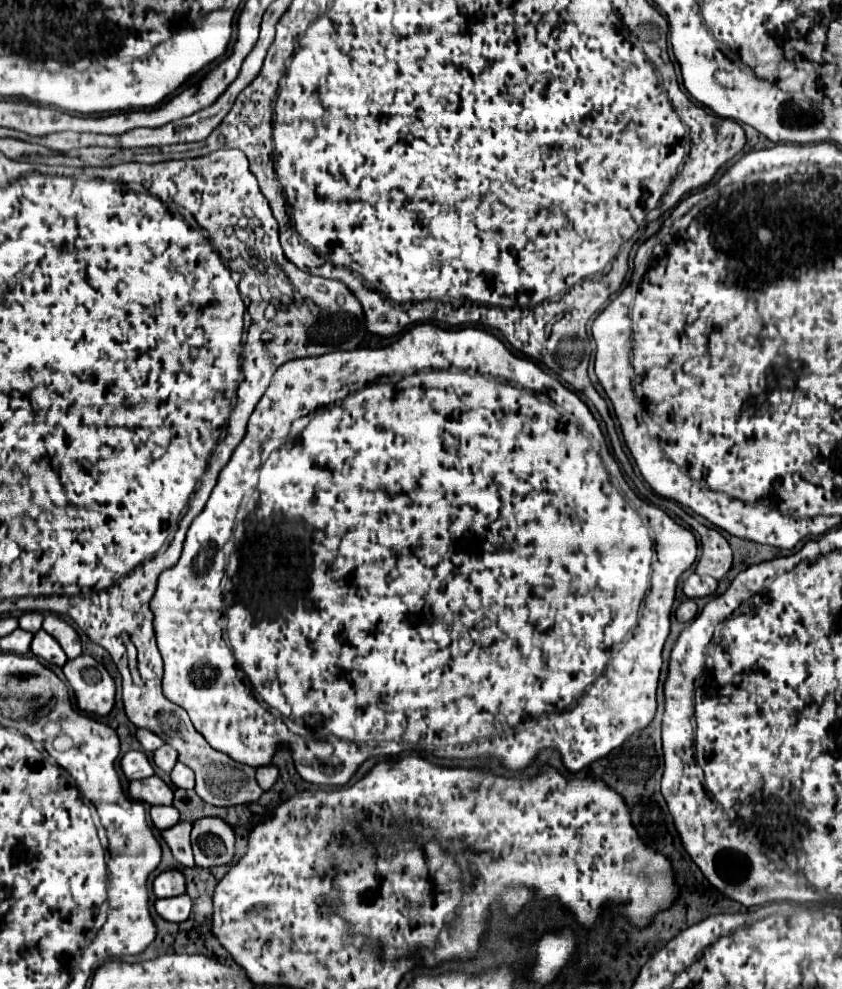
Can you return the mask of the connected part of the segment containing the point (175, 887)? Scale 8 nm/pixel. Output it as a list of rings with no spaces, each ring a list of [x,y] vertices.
[[[163,871],[153,881],[155,897],[175,897],[185,893],[185,879],[179,871]]]

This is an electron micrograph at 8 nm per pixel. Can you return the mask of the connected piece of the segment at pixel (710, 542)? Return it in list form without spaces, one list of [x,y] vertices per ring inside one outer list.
[[[683,513],[683,521],[695,529],[701,537],[701,559],[697,563],[695,573],[697,575],[711,575],[715,579],[721,579],[729,567],[731,567],[731,547],[727,543],[727,539],[711,527],[705,527],[703,523],[699,523],[695,517]]]

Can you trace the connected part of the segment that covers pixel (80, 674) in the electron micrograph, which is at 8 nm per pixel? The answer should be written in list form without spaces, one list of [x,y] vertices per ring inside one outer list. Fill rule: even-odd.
[[[79,655],[67,661],[63,673],[73,689],[77,707],[85,713],[107,715],[115,703],[115,683],[103,663],[91,655]]]

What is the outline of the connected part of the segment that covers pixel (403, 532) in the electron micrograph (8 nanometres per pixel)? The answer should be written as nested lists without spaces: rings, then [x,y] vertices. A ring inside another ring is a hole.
[[[419,323],[407,329],[405,335],[401,335],[401,339],[381,349],[360,346],[352,351],[335,351],[321,357],[287,361],[275,371],[271,385],[267,387],[265,395],[259,399],[255,411],[249,417],[243,440],[220,472],[219,481],[211,493],[211,499],[207,501],[203,513],[197,515],[195,521],[191,523],[179,563],[159,575],[157,589],[151,599],[151,611],[153,611],[157,647],[165,663],[163,693],[169,701],[183,707],[189,713],[195,729],[207,739],[207,743],[213,749],[227,753],[231,759],[243,765],[261,767],[271,763],[271,757],[277,753],[279,745],[287,745],[289,751],[293,753],[293,763],[297,773],[305,781],[317,783],[317,785],[341,787],[353,777],[357,767],[367,757],[397,755],[405,749],[425,751],[425,753],[433,753],[435,757],[455,757],[455,759],[497,757],[509,769],[523,769],[537,757],[537,753],[543,747],[553,747],[561,753],[563,763],[569,771],[573,773],[581,771],[593,761],[607,757],[615,747],[623,745],[631,733],[645,729],[653,721],[655,709],[657,709],[659,671],[663,665],[661,651],[669,635],[669,613],[675,599],[677,579],[681,577],[683,571],[687,571],[693,565],[697,557],[697,541],[693,533],[683,525],[675,523],[663,509],[655,505],[647,505],[639,501],[637,503],[637,507],[641,509],[641,515],[639,515],[639,509],[635,509],[635,505],[627,501],[627,493],[633,493],[633,491],[627,487],[627,483],[623,485],[623,481],[625,479],[621,469],[605,445],[599,423],[591,415],[589,407],[577,397],[577,393],[563,387],[557,377],[537,367],[537,363],[511,355],[511,351],[495,335],[483,329],[475,329],[475,326],[441,329],[429,323]],[[447,367],[471,369],[475,373],[453,371]],[[421,369],[431,369],[431,375],[429,375],[431,381],[407,381],[407,377],[401,377],[399,383],[393,385],[393,383],[383,383],[377,377],[379,373],[411,375]],[[565,409],[577,419],[579,425],[575,425],[575,421],[567,417]],[[307,415],[311,415],[307,429],[295,439],[287,439],[289,425],[295,419],[307,417]],[[273,433],[285,437],[285,443],[269,455],[265,465],[261,465],[256,487],[256,482],[252,484],[252,480],[243,479],[244,474],[249,475],[259,469],[261,441],[271,437]],[[309,477],[319,477],[319,483],[315,485],[315,481],[311,481]],[[254,488],[255,493],[251,499],[253,507],[249,507],[249,521],[239,521],[237,517],[237,523],[235,523],[241,497],[253,491]],[[233,523],[235,523],[235,533],[233,533],[235,549],[229,557],[229,567],[227,567],[229,587],[227,587],[225,601],[229,601],[227,603],[229,645],[235,655],[231,653],[231,649],[227,649],[227,643],[223,639],[223,629],[219,623],[226,610],[226,603],[221,595],[223,545],[231,537]],[[649,531],[653,531],[655,551],[657,551],[657,563],[653,563],[653,573],[651,573],[653,553],[651,553]],[[247,679],[251,681],[255,693],[253,689],[249,689]],[[255,695],[265,701],[261,703]]]

